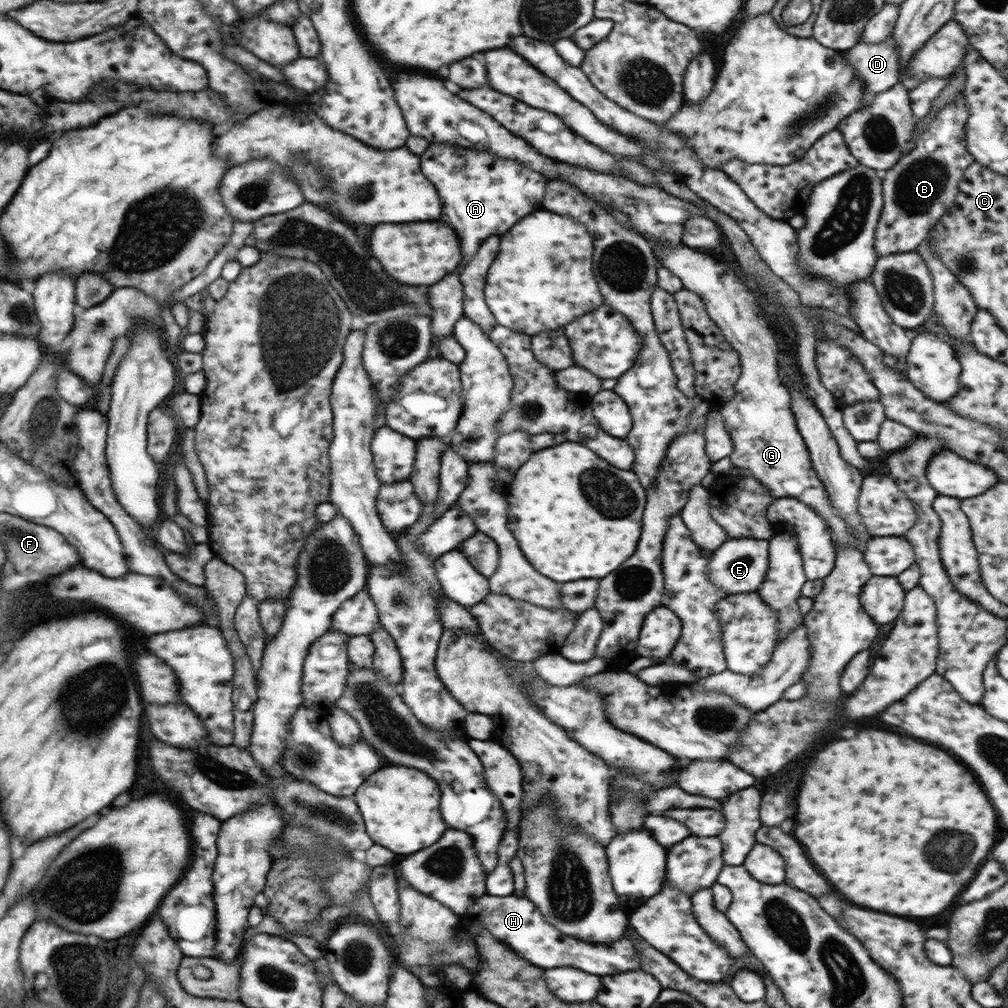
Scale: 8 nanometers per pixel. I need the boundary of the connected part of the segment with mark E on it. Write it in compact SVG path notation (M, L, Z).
M728 538L722 546L713 551L708 562L708 579L724 589L729 595L736 593L756 593L762 586L768 572L769 540L753 538Z

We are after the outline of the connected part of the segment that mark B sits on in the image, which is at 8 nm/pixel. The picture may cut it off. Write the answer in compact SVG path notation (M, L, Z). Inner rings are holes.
M960 89L954 99L950 99L928 123L926 132L920 133L912 150L900 157L900 160L883 173L883 208L875 230L875 250L881 258L892 254L915 251L919 245L928 240L938 220L946 214L946 210L954 205L958 196L958 184L962 182L964 170L975 162L966 146L966 123L970 116L968 103L964 99L963 89Z

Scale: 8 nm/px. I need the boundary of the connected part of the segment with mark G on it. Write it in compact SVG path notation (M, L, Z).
M682 244L675 248L659 248L654 256L661 267L683 283L684 289L700 296L712 321L740 355L741 376L734 386L736 394L718 409L718 415L722 415L724 427L734 441L734 452L729 456L733 466L754 476L776 499L796 497L818 511L828 522L834 548L840 545L857 548L852 526L836 516L824 484L812 466L805 440L797 429L790 392L784 386L777 366L778 345L768 321L759 314L757 294L750 292L728 266L700 250Z

